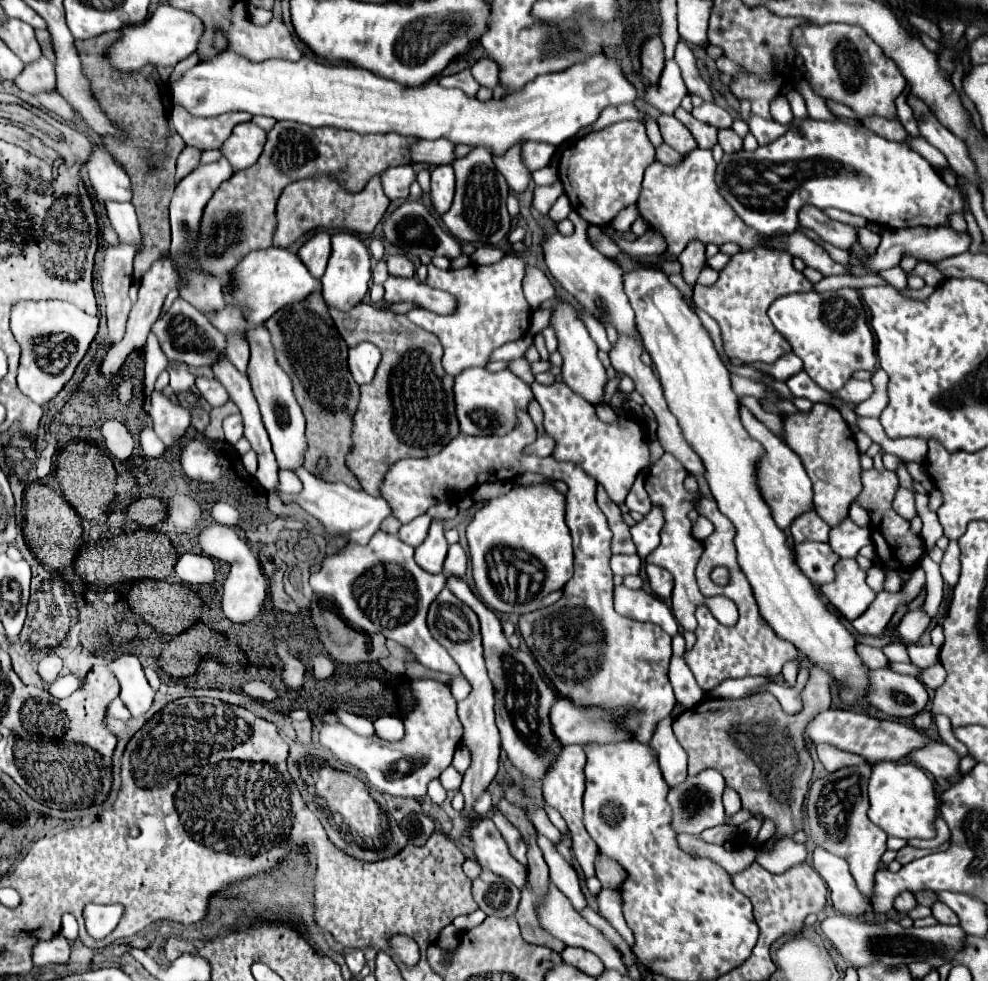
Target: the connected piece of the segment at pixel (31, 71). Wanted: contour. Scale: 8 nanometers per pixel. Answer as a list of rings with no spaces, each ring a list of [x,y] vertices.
[[[41,57],[37,65],[29,65],[29,69],[23,69],[23,73],[15,79],[19,89],[39,95],[47,91],[55,91],[55,67],[49,59]]]

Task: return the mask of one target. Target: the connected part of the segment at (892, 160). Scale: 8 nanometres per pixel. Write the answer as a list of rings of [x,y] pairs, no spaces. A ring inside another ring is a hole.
[[[793,119],[791,129],[777,141],[755,151],[725,153],[717,165],[715,181],[727,205],[763,235],[797,231],[797,215],[805,205],[817,209],[835,207],[887,229],[949,225],[949,213],[963,213],[959,189],[947,187],[917,151],[841,119]]]

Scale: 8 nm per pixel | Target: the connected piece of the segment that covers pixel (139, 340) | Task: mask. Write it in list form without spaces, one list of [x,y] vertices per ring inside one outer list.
[[[161,257],[157,263],[153,263],[153,267],[149,269],[149,273],[143,277],[143,283],[141,283],[141,289],[139,289],[139,299],[137,303],[133,305],[131,313],[129,313],[129,321],[127,321],[127,331],[125,331],[125,337],[119,341],[119,343],[113,343],[107,350],[107,357],[101,365],[101,371],[107,379],[111,379],[119,367],[123,365],[125,357],[133,351],[133,349],[141,349],[145,345],[145,339],[151,331],[151,325],[157,321],[159,313],[161,313],[161,307],[163,307],[163,301],[167,297],[167,293],[171,289],[177,289],[177,267],[173,265],[173,261],[169,257]]]

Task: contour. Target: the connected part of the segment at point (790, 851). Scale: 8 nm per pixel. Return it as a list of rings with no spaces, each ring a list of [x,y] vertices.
[[[781,839],[775,845],[761,847],[757,855],[757,863],[771,873],[783,873],[795,865],[805,863],[805,859],[807,859],[805,845],[799,845],[793,839]]]

